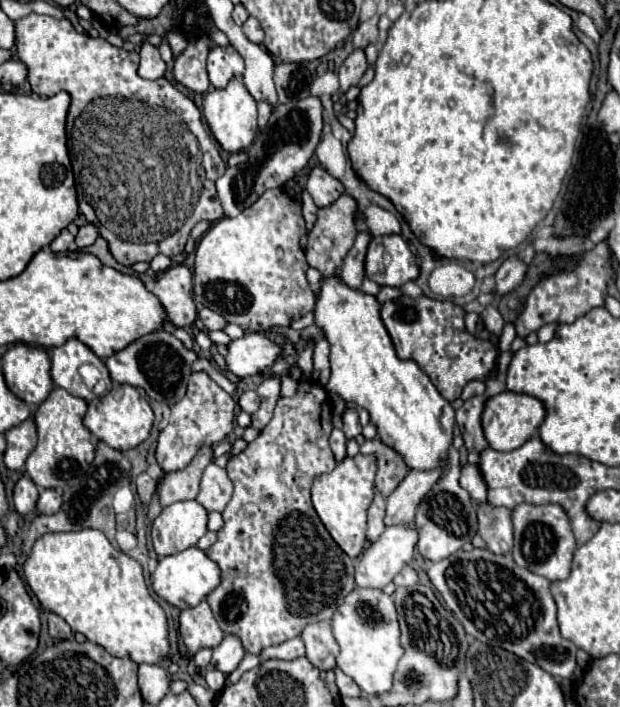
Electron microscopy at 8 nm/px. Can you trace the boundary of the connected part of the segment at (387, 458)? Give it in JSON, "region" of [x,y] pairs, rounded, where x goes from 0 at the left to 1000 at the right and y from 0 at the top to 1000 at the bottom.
{"region":[[[613,618],[590,621],[581,632],[584,641],[603,641],[610,646],[610,669],[606,669],[606,692],[623,706],[645,680],[658,672],[658,661],[642,638],[619,629]]]}

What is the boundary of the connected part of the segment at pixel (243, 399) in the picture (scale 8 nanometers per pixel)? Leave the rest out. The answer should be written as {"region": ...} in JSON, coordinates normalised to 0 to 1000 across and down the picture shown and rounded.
{"region":[[[397,553],[397,556],[387,559],[384,573],[387,573],[387,579],[397,581],[397,584],[413,584],[416,576],[419,576],[419,562],[413,559],[413,553]]]}

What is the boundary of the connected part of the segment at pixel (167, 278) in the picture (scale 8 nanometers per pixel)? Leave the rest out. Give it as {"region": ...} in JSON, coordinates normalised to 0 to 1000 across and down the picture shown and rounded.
{"region":[[[300,375],[274,378],[252,397],[245,414],[265,431],[277,460],[303,463],[316,454],[319,440],[310,426],[310,383]]]}

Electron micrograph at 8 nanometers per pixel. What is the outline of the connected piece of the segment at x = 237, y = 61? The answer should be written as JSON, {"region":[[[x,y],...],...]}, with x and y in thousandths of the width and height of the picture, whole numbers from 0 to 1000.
{"region":[[[345,64],[335,75],[335,109],[339,117],[352,126],[358,126],[374,109],[387,109],[390,106],[390,81],[387,75],[368,64],[368,66],[355,66]]]}

